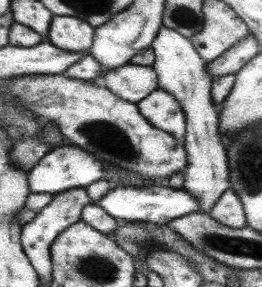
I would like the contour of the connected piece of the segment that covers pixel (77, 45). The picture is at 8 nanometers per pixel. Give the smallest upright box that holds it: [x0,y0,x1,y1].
[47,16,95,53]

